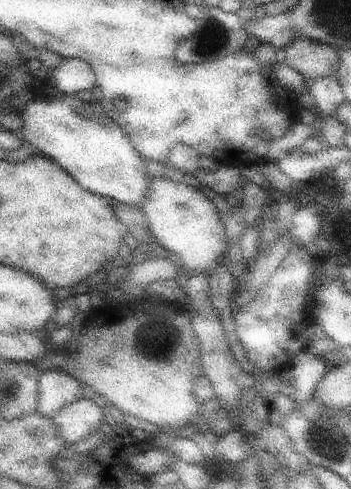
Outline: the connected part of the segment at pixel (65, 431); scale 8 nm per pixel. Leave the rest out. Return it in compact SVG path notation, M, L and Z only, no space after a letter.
M86 395L80 401L60 409L56 417L52 417L52 421L66 443L78 443L86 439L90 433L98 431L102 423L102 409L96 407L90 395Z

